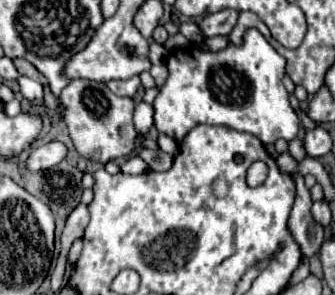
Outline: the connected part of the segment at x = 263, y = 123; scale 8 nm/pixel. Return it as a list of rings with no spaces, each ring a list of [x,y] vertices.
[[[256,29],[244,35],[240,47],[228,45],[218,53],[196,49],[188,55],[170,55],[166,65],[170,75],[154,101],[154,125],[158,133],[182,141],[188,131],[204,123],[250,133],[264,145],[272,145],[276,139],[290,141],[296,137],[300,123],[282,85],[286,61]]]

